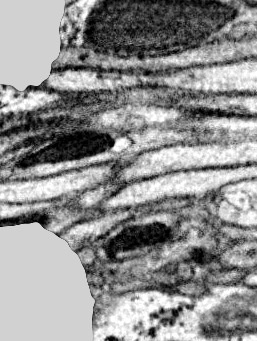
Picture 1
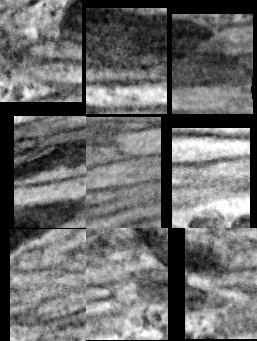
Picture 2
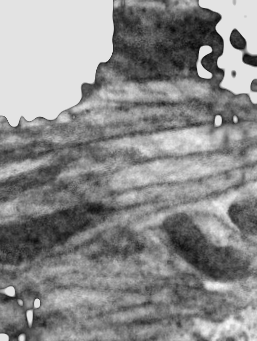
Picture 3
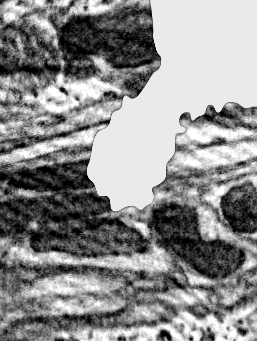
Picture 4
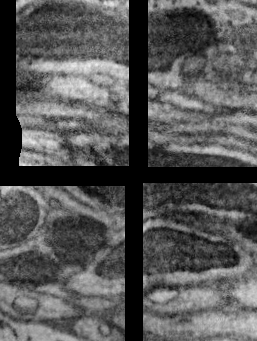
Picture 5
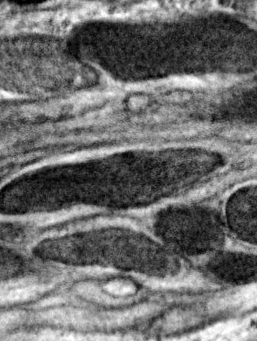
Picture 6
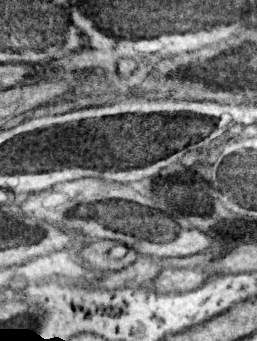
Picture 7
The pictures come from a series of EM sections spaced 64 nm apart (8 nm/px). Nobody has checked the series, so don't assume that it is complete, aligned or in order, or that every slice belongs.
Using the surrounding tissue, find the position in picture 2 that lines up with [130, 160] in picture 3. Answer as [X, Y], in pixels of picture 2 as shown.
[91, 162]

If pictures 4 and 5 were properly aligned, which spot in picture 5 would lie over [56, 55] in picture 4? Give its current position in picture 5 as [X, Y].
[218, 50]

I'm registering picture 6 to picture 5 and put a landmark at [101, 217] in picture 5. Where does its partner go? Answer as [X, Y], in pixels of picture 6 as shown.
[160, 204]

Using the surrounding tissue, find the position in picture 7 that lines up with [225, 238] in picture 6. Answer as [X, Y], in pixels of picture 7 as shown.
[216, 201]

